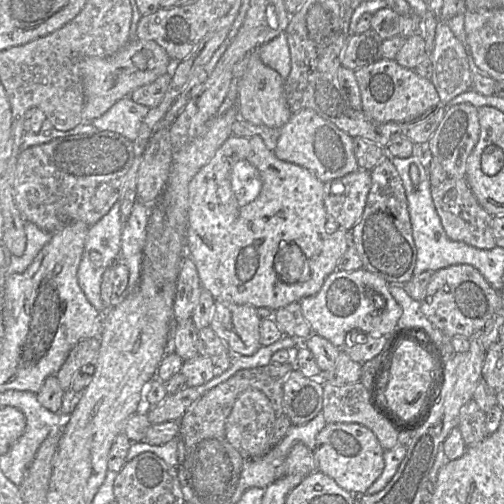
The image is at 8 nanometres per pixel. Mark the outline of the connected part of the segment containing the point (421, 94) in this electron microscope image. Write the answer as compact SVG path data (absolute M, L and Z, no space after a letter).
M381 58L377 62L355 70L359 85L362 111L376 123L404 122L423 114L432 115L442 106L431 80L420 77L396 60Z

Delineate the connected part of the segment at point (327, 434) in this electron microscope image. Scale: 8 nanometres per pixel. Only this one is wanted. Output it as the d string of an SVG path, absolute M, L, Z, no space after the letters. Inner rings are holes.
M330 423L318 433L314 456L316 469L351 494L365 494L384 469L384 449L376 435L358 423Z

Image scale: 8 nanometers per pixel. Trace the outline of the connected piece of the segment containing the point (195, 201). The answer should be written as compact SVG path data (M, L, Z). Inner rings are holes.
M231 135L216 151L211 160L204 165L189 183L189 217L186 231L186 255L196 265L202 288L208 290L216 301L235 304L249 304L255 308L279 309L292 302L319 292L326 277L337 269L337 262L351 244L351 230L344 230L326 211L324 202L324 183L311 171L297 164L280 160L274 151L269 150L260 136L239 137Z

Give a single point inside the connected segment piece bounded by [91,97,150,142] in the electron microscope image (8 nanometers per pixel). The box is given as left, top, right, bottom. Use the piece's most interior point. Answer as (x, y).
(125, 116)

